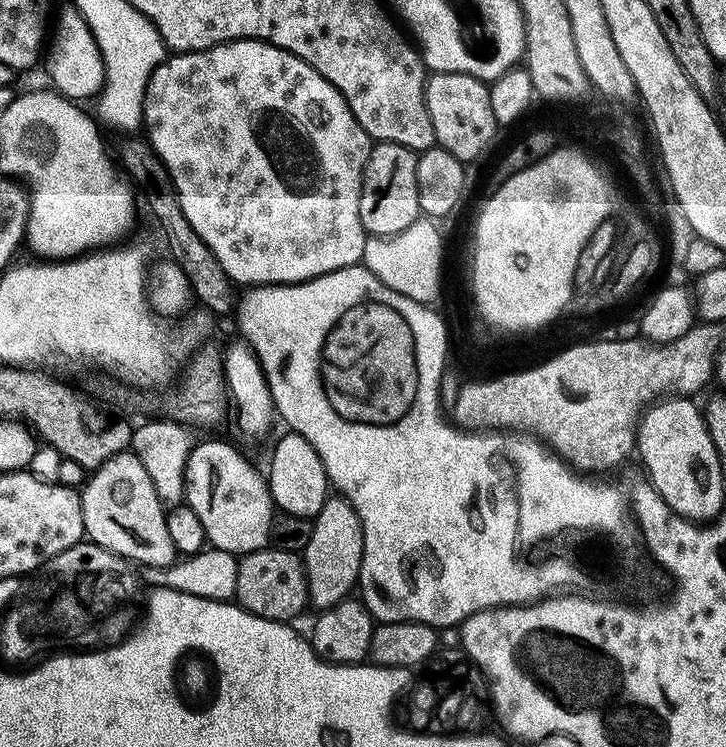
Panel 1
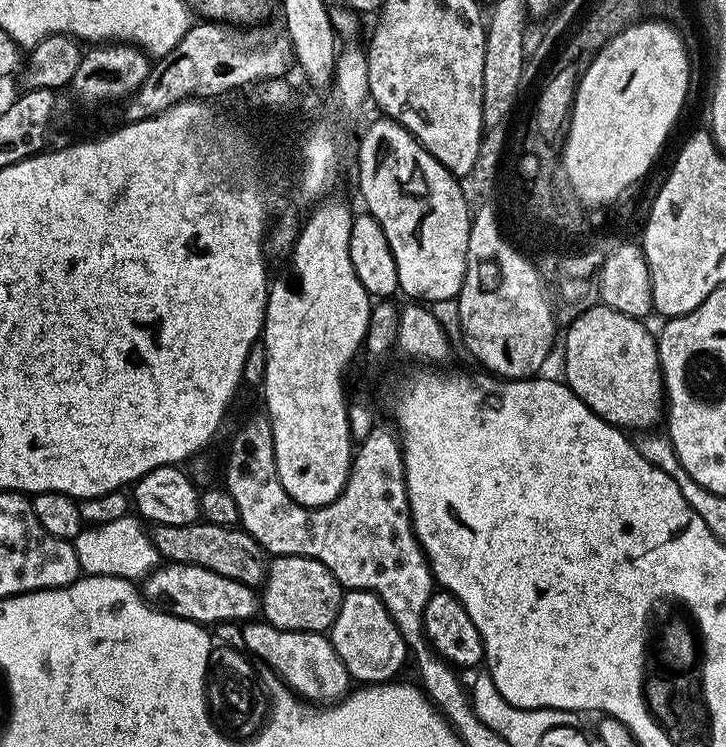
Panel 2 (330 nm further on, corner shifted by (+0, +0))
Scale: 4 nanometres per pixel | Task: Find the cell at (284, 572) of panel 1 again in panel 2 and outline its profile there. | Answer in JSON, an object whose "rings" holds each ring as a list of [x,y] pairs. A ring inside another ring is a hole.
{"rings":[[[278,556],[267,565],[258,599],[263,619],[278,630],[324,634],[331,629],[338,614],[342,589],[322,562],[305,556]]]}

